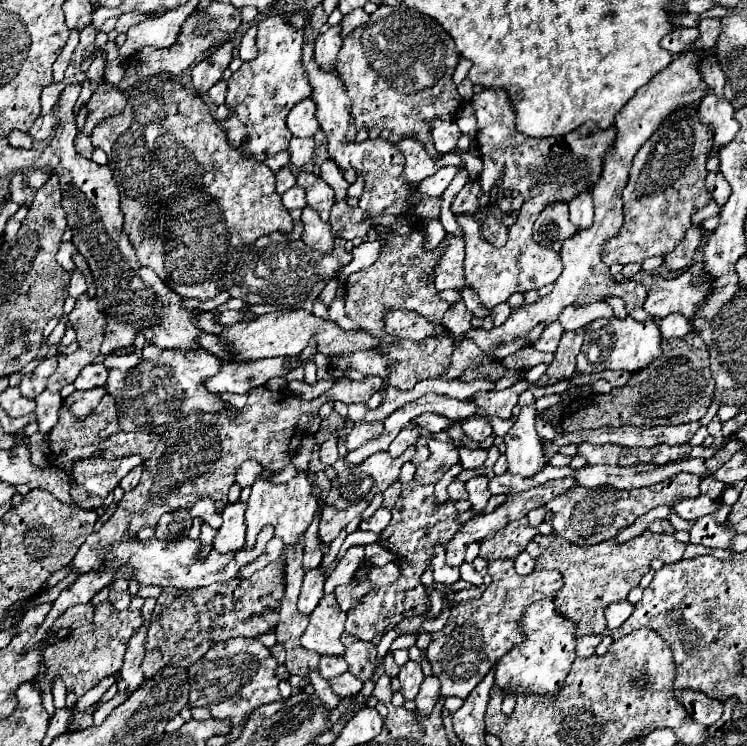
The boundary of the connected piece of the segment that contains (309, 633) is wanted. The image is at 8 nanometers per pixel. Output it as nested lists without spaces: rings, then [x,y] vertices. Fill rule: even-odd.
[[[325,594],[319,602],[319,606],[309,616],[309,626],[305,634],[301,636],[301,644],[307,650],[313,650],[317,654],[333,654],[341,656],[345,652],[341,644],[341,634],[345,626],[345,612],[341,612],[335,594]]]

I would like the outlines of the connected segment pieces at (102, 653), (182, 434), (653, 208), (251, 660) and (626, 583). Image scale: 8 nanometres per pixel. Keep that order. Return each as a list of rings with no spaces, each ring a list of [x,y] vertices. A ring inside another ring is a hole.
[[[103,602],[95,608],[95,622],[81,626],[73,630],[63,640],[53,642],[45,648],[45,676],[49,678],[49,684],[59,678],[65,682],[67,692],[73,692],[77,696],[83,696],[89,688],[97,686],[99,680],[105,676],[117,674],[123,664],[123,654],[127,650],[127,642],[133,636],[133,632],[143,624],[141,610],[115,610],[109,602]]]
[[[365,376],[363,380],[341,380],[321,398],[311,402],[285,390],[273,392],[269,388],[253,388],[249,392],[245,408],[241,408],[237,414],[221,410],[215,414],[195,412],[185,416],[161,436],[159,448],[155,448],[153,456],[145,460],[145,470],[135,490],[125,492],[123,500],[117,506],[117,512],[77,550],[75,560],[71,560],[73,572],[85,574],[98,569],[107,546],[119,540],[123,532],[137,534],[147,524],[155,526],[165,512],[173,512],[179,508],[189,510],[193,508],[197,498],[213,498],[219,510],[223,510],[227,504],[227,490],[235,482],[235,472],[241,462],[257,458],[257,462],[267,470],[283,470],[295,456],[305,436],[305,426],[309,418],[319,412],[325,400],[331,398],[345,404],[365,404],[381,386],[383,378],[379,376]]]
[[[691,104],[675,108],[675,112],[661,122],[633,160],[629,184],[623,190],[625,222],[619,234],[605,242],[601,254],[607,266],[615,262],[643,262],[651,256],[669,254],[679,240],[683,240],[683,232],[691,224],[691,210],[701,208],[711,200],[711,194],[705,188],[705,178],[709,174],[705,164],[713,152],[711,144],[713,132],[699,120],[697,108]]]
[[[231,638],[219,642],[207,652],[207,656],[203,656],[203,660],[197,660],[187,670],[191,684],[189,706],[205,706],[215,718],[229,718],[233,726],[239,726],[253,708],[271,704],[271,700],[281,700],[275,668],[277,660],[257,638]]]
[[[649,530],[621,546],[615,540],[607,540],[595,546],[577,546],[559,538],[543,546],[543,556],[537,558],[535,570],[549,568],[563,572],[565,586],[555,598],[555,612],[575,622],[575,636],[579,638],[583,634],[601,634],[605,630],[603,610],[613,602],[627,600],[629,592],[637,588],[639,580],[649,572],[651,560],[663,558],[665,564],[679,562],[685,546],[687,544],[679,542],[671,534],[653,534]]]

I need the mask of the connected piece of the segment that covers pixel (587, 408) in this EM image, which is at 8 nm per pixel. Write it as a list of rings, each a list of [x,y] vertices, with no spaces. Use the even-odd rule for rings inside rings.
[[[689,332],[683,338],[663,340],[663,354],[655,362],[651,362],[647,368],[635,372],[625,386],[613,388],[609,394],[587,394],[587,398],[579,396],[571,402],[571,406],[567,404],[563,408],[563,414],[561,414],[561,430],[563,432],[577,432],[583,428],[625,426],[625,424],[653,428],[653,426],[673,426],[673,424],[697,422],[705,416],[707,408],[713,402],[713,386],[715,386],[715,380],[709,372],[707,344],[695,332]]]

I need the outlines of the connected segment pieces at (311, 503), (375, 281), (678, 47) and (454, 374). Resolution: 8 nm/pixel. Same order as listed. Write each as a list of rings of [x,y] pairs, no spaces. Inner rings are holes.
[[[263,472],[263,476],[253,484],[251,496],[247,502],[247,514],[245,514],[247,516],[247,544],[245,544],[247,550],[255,548],[257,534],[261,532],[263,526],[273,526],[275,536],[283,540],[285,548],[297,546],[299,538],[305,534],[305,530],[309,528],[309,524],[313,522],[313,516],[315,516],[317,498],[311,496],[311,484],[307,482],[305,472],[287,484],[271,484],[265,480],[267,476],[269,476],[269,472]]]
[[[377,226],[377,234],[383,238],[383,250],[373,266],[347,278],[345,314],[375,338],[383,335],[384,315],[389,310],[415,310],[433,324],[441,324],[441,318],[451,304],[439,298],[439,290],[433,284],[433,274],[447,248],[447,240],[441,240],[435,250],[425,250],[423,230],[413,230],[405,236],[397,236],[385,234],[385,228]]]
[[[677,26],[675,30],[671,30],[663,40],[661,40],[661,48],[669,50],[671,54],[679,54],[687,50],[687,44],[691,44],[691,40],[695,40],[695,36],[699,36],[697,28],[685,28],[685,26]]]
[[[465,338],[453,350],[453,362],[451,362],[449,372],[445,374],[445,380],[459,380],[467,368],[473,368],[485,360],[495,360],[495,358],[483,354],[483,350],[473,340]]]

